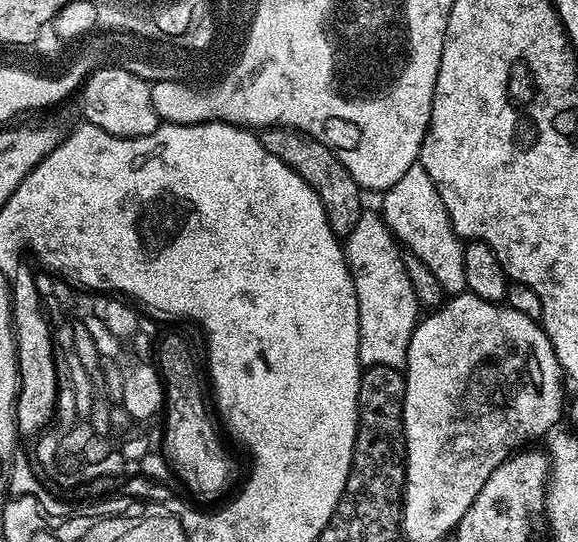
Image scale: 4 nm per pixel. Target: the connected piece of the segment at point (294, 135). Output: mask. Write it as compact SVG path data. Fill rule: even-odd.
M267 127L260 135L264 149L280 161L287 163L299 177L320 197L320 205L326 214L328 225L334 230L335 235L345 237L356 229L356 221L360 221L364 204L362 204L363 188L358 186L357 181L344 169L342 162L320 141L316 141L311 135L305 134L292 127Z

